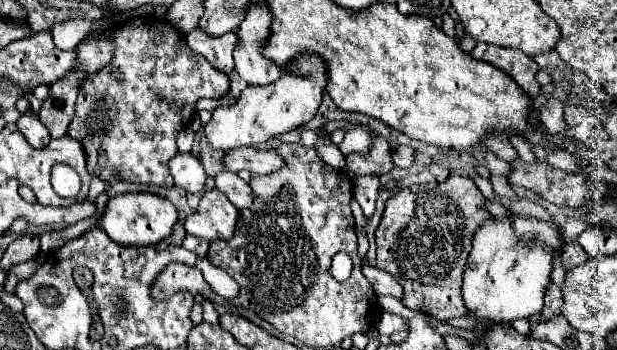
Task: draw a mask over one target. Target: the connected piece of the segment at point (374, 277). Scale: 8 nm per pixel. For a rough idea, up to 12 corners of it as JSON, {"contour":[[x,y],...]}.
{"contour":[[373,265],[363,271],[377,295],[403,297],[403,287]]}

